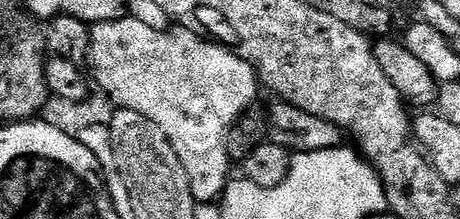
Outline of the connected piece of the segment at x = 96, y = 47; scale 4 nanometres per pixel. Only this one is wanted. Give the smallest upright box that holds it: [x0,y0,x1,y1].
[87,16,258,203]

